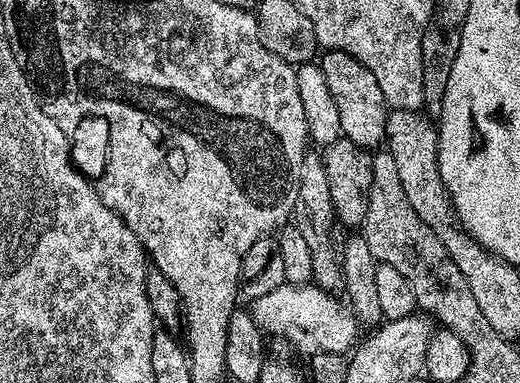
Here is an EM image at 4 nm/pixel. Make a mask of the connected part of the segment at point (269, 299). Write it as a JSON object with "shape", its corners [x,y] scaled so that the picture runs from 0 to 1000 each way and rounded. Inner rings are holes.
{"shape":[[[546,736],[538,755],[523,755],[523,765],[508,765],[508,775],[487,783],[485,820],[513,877],[552,885],[583,932],[608,922],[665,927],[679,919],[690,893],[692,846],[673,802],[652,781],[610,744]]]}

